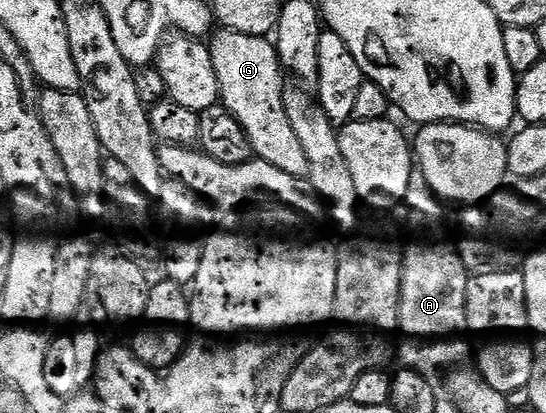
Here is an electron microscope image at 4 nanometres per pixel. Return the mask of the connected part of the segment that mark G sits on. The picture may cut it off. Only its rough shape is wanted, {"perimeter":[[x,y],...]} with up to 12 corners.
{"perimeter":[[223,29],[208,45],[221,105],[255,158],[305,178],[269,37]]}

